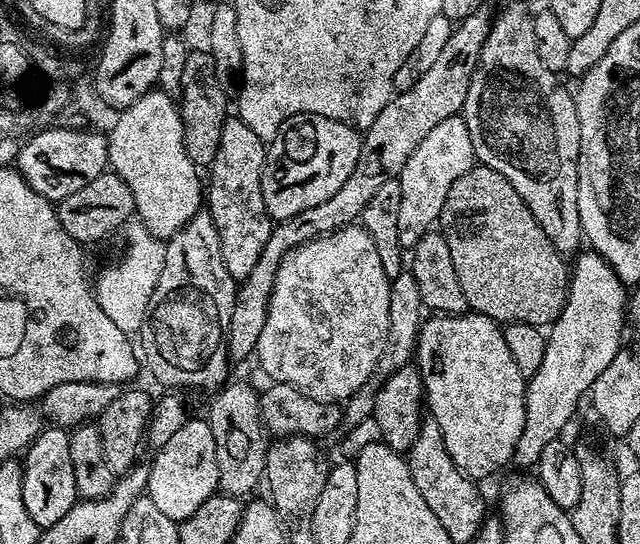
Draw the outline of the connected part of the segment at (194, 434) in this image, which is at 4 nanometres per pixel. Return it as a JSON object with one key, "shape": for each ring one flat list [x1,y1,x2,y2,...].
{"shape":[[188,417,183,427,162,442,155,454,155,459,149,462,151,471,147,481,146,497,157,504,160,512,172,518,174,522,184,522,205,500,219,490,216,445,213,431,207,420,202,417]]}

